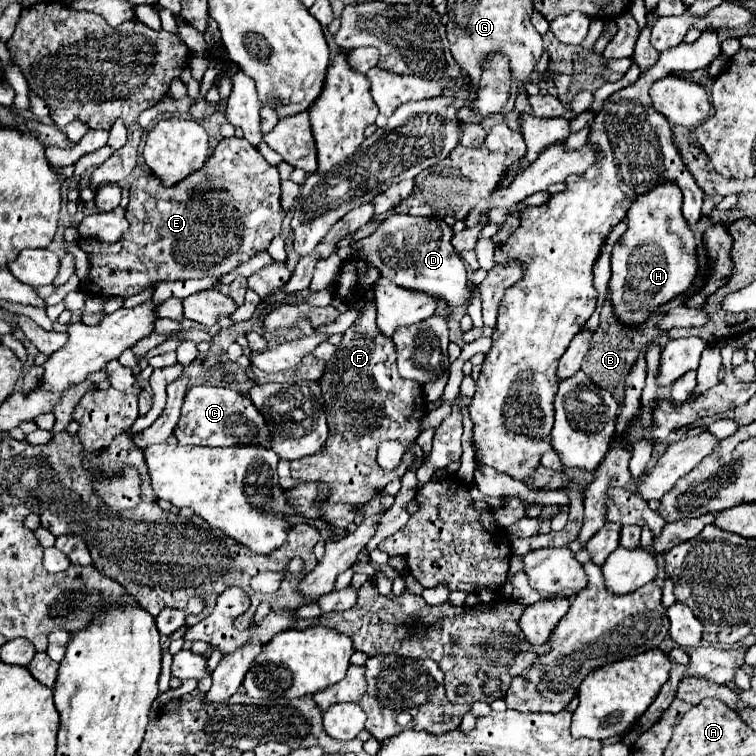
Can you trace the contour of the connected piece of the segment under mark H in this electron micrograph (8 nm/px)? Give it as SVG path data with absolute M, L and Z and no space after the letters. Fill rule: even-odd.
M667 182L639 196L627 212L629 228L613 246L613 276L609 280L615 316L627 328L641 326L663 304L685 294L699 274L697 242L681 214L681 204L681 190Z

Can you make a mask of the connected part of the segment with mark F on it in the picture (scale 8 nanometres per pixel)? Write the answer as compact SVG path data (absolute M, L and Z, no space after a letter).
M371 304L371 306L363 308L357 322L349 330L345 330L343 342L339 344L339 352L327 362L325 374L321 376L321 386L323 386L323 396L325 396L325 416L329 422L329 438L327 438L323 450L319 450L319 454L311 454L307 458L297 458L295 462L291 462L291 476L297 482L323 480L329 484L331 494L323 506L323 518L337 528L345 528L347 524L351 524L357 516L359 506L363 506L375 498L381 498L385 486L393 478L401 478L403 472L407 470L407 466L411 464L411 460L415 458L411 452L405 452L401 464L391 472L383 470L377 464L379 444L385 440L395 440L403 446L407 446L407 442L415 442L415 438L421 432L419 422L427 412L423 388L413 380L403 380L399 376L399 372L395 370L395 362L397 362L395 344L391 342L391 338L383 338L383 334L377 332L375 306Z

